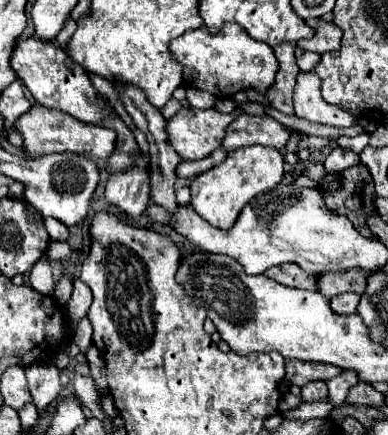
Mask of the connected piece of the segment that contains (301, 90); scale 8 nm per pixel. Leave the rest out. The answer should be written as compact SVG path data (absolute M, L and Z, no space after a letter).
M300 72L294 86L294 114L308 122L328 124L328 126L352 126L356 118L322 102L320 82L314 72Z

